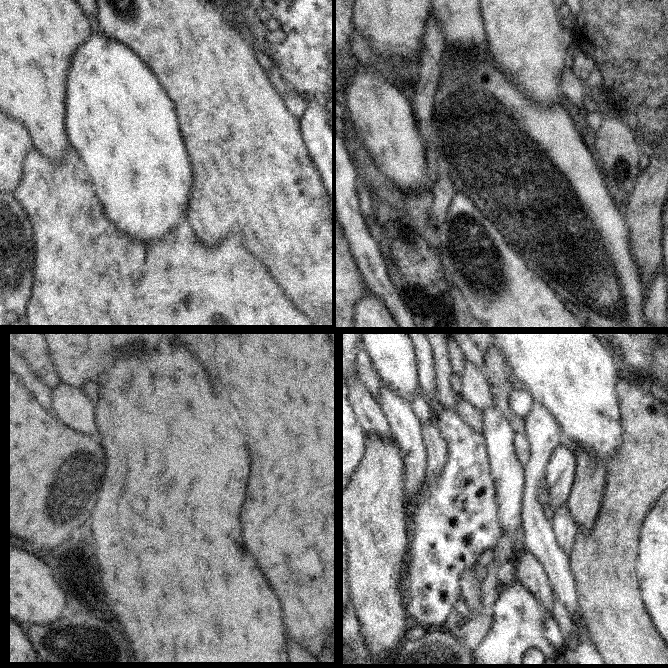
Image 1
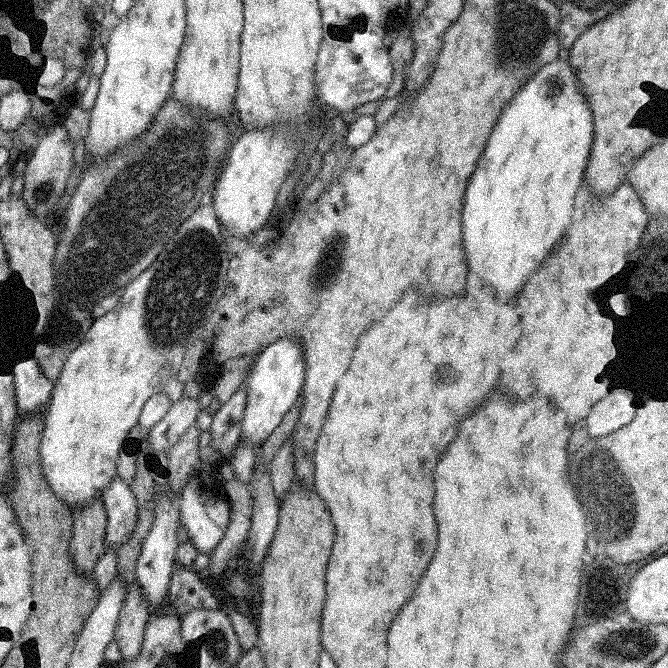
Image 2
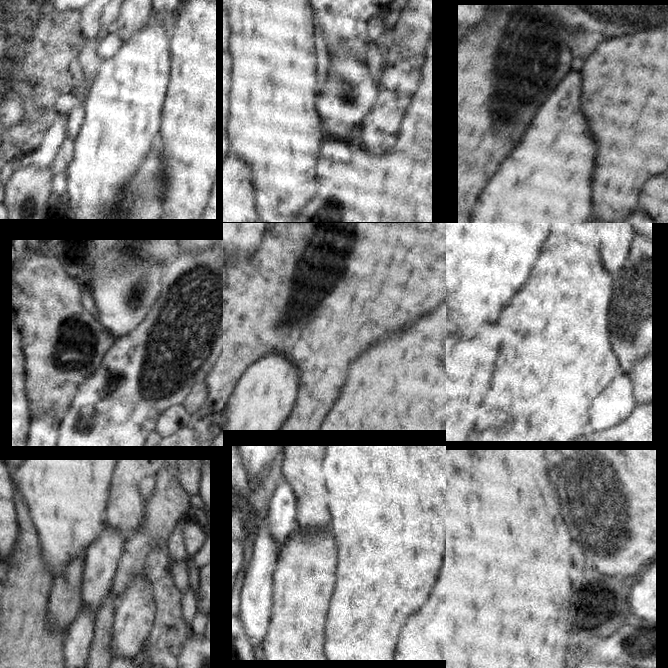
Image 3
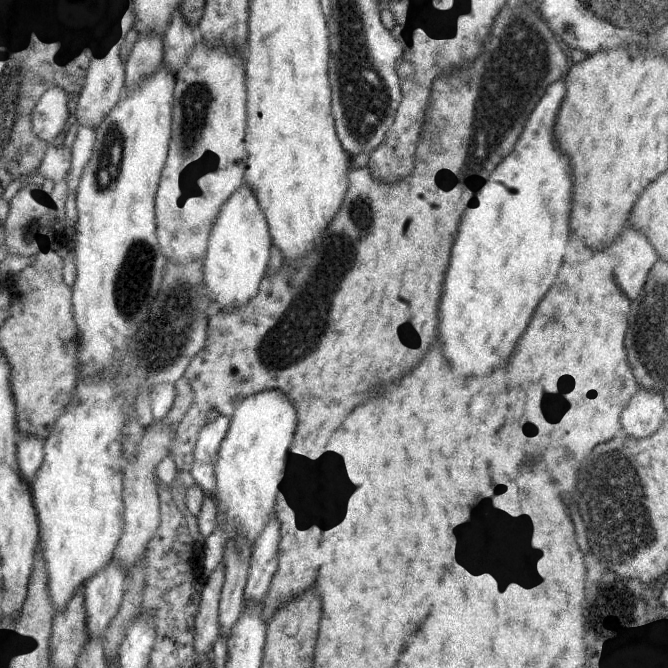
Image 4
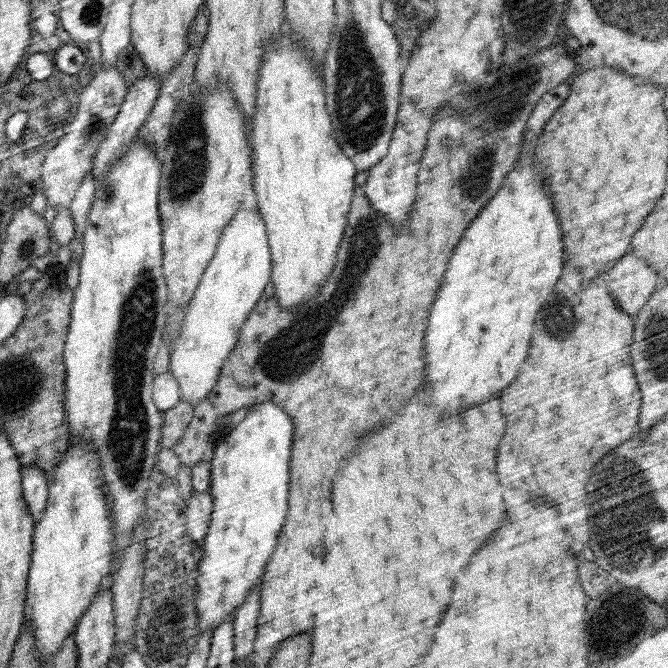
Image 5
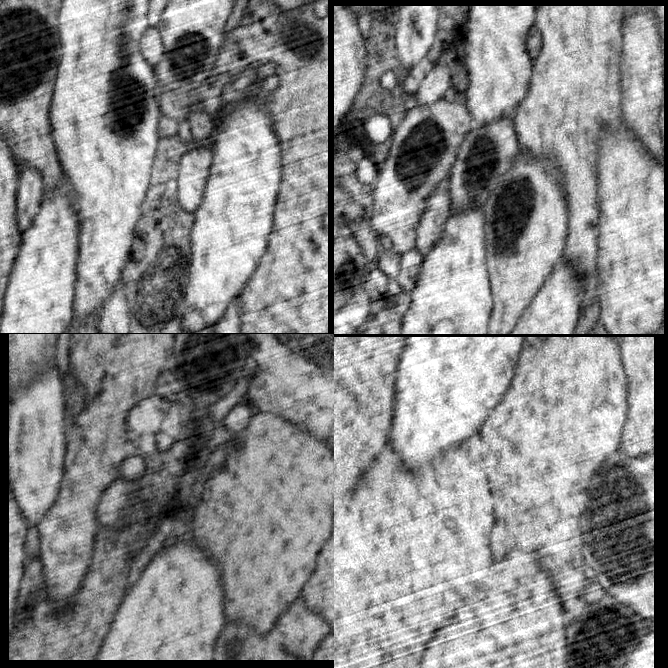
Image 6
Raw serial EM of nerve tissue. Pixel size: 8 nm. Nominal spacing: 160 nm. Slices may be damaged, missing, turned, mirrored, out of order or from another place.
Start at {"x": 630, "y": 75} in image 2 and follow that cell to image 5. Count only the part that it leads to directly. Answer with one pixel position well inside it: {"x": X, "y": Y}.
{"x": 608, "y": 115}

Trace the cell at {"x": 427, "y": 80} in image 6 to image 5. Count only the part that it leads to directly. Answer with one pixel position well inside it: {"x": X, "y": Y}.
{"x": 117, "y": 35}

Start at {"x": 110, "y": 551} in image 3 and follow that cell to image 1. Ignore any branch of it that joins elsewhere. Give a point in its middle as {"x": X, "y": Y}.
{"x": 559, "y": 473}

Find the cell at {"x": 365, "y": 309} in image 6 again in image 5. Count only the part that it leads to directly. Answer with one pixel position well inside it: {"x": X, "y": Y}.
{"x": 6, "y": 315}

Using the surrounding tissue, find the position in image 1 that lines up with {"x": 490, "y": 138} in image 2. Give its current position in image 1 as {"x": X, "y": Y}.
{"x": 175, "y": 129}

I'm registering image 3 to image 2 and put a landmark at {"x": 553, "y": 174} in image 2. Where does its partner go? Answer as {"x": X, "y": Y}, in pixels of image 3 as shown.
{"x": 566, "y": 179}

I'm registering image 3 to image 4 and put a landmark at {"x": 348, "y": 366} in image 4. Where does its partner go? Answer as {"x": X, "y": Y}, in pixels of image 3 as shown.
{"x": 348, "y": 350}

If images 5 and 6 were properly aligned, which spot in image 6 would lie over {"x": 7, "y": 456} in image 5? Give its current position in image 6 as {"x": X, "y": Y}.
{"x": 0, "y": 120}

